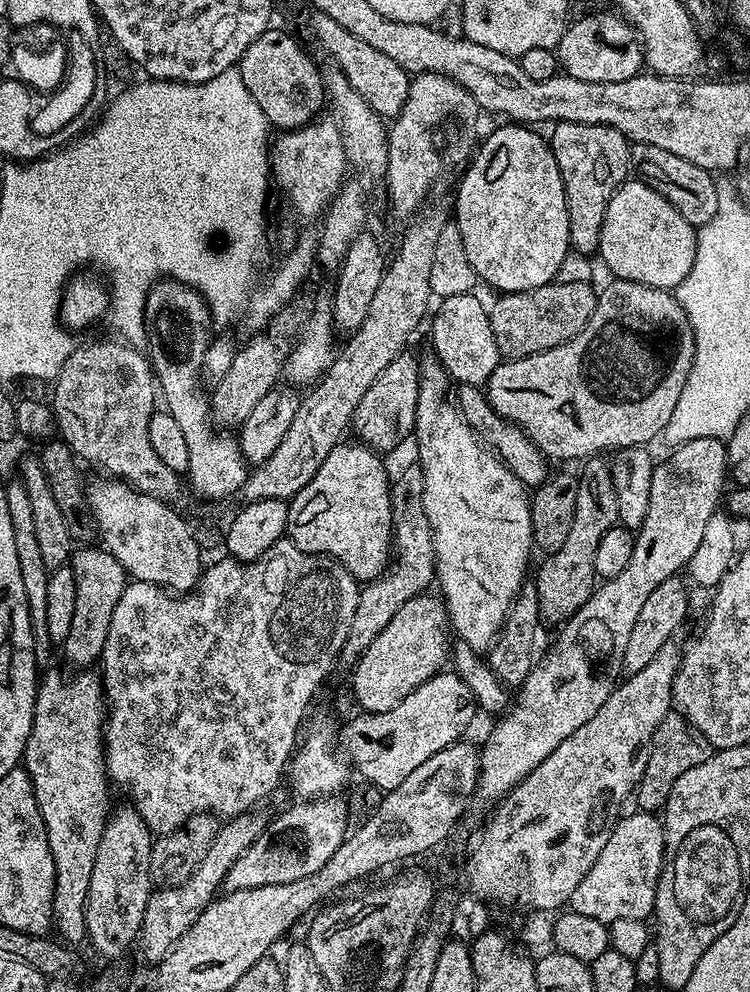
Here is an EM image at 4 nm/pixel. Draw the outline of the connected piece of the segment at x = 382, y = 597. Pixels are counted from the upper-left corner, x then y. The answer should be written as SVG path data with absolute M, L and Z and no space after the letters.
M412 466L412 468L406 469L397 480L395 477L391 481L391 485L390 506L392 507L394 555L379 579L365 583L360 589L358 610L354 610L354 619L350 622L350 634L346 634L346 642L339 654L339 659L341 661L345 660L348 666L355 665L361 654L370 646L370 642L374 642L374 638L378 638L378 634L382 634L382 630L386 630L387 624L390 623L390 618L394 618L394 614L398 614L398 610L402 610L402 606L406 606L406 602L410 602L410 598L427 593L431 589L428 587L433 587L436 578L436 555L432 552L432 532L422 519L422 497L424 495L424 475L422 470L419 466Z

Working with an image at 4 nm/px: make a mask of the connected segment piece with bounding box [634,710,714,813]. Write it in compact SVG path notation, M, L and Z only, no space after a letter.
M669 711L668 715L662 718L662 722L658 722L658 730L654 730L654 738L648 749L646 770L634 793L635 807L641 812L651 813L663 809L664 803L670 798L670 790L674 790L674 782L678 782L678 778L682 778L686 770L706 762L706 758L710 758L713 751L710 741L703 739L679 711Z

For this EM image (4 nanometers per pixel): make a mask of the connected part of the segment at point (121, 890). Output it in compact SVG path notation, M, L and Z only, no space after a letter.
M125 806L111 813L108 818L108 824L104 827L102 834L102 842L98 842L98 858L94 858L94 874L90 874L90 894L86 898L86 926L88 934L86 937L87 943L92 943L92 948L100 956L120 956L127 950L131 944L137 943L140 928L143 926L143 915L146 914L147 900L152 896L154 885L152 875L150 874L150 854L152 853L152 845L154 843L154 834L146 826L144 819L137 814L136 809L131 806Z

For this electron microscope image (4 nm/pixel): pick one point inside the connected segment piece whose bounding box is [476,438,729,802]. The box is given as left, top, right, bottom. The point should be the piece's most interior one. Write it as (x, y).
(567, 687)

